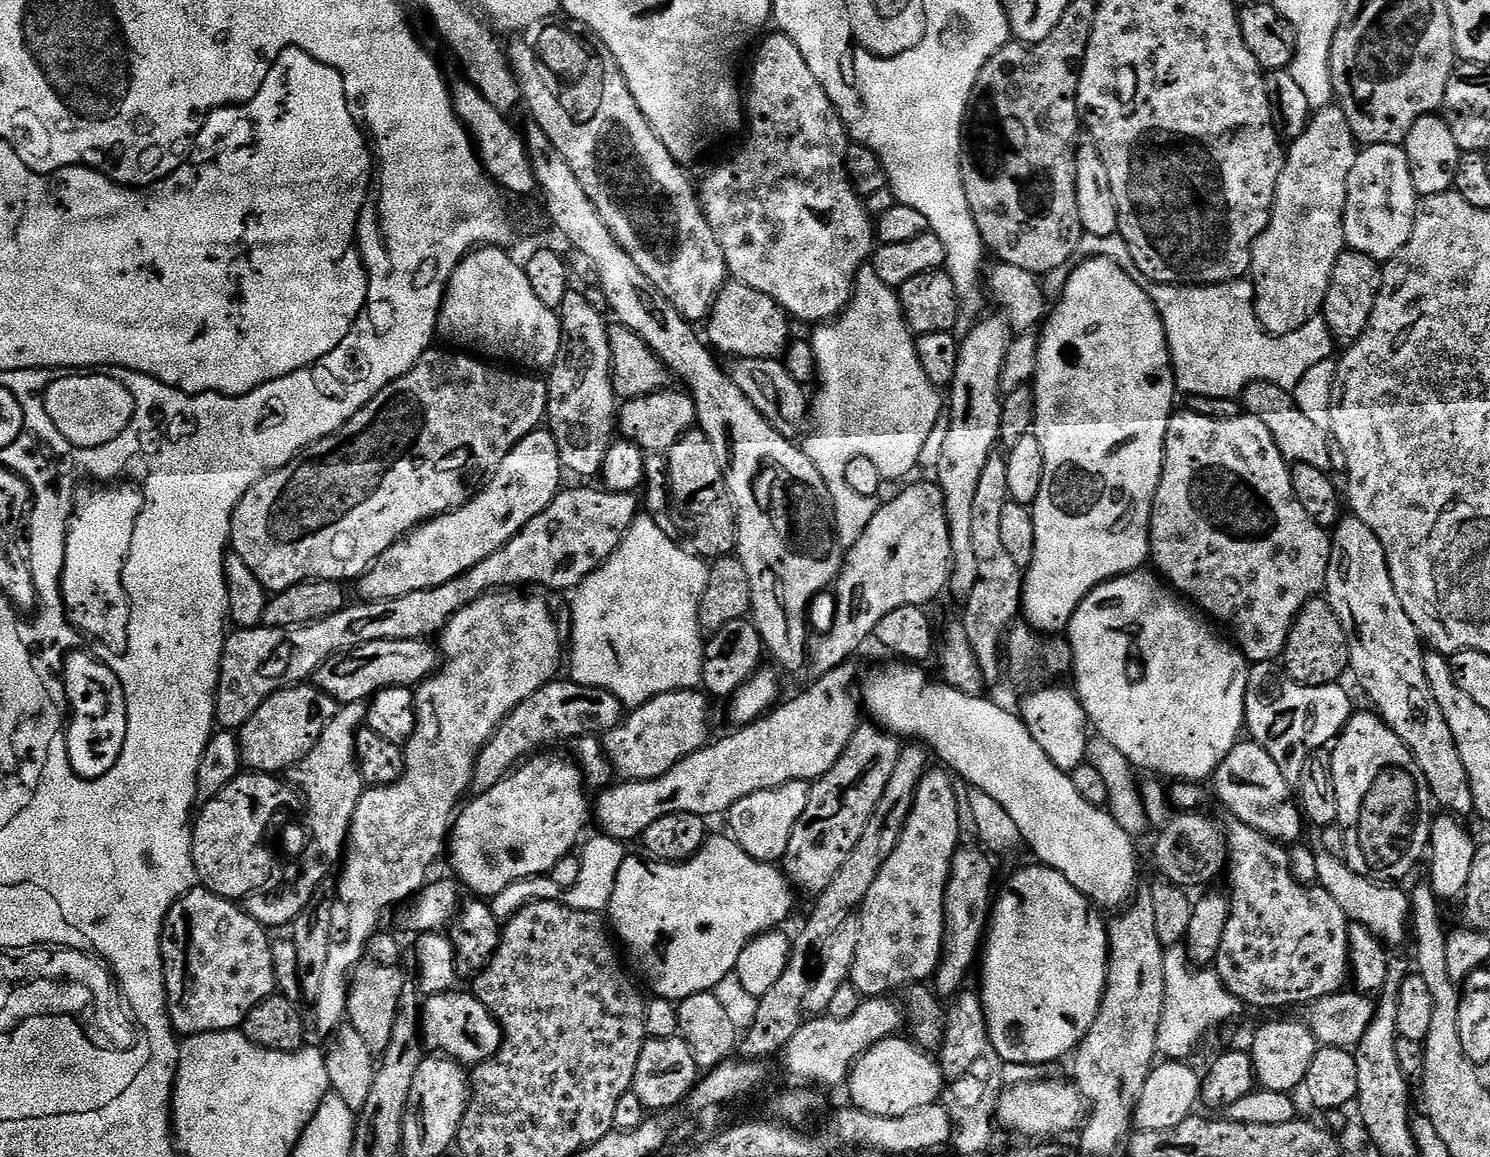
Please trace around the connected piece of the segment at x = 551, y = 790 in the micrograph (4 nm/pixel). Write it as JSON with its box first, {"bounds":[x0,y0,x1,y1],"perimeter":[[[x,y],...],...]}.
{"bounds":[450,754,590,898],"perimeter":[[[537,754],[521,763],[516,771],[498,782],[498,786],[479,793],[468,805],[465,803],[464,813],[462,808],[455,817],[450,828],[452,868],[456,871],[455,879],[467,891],[468,888],[472,891],[469,893],[491,898],[514,882],[551,873],[552,867],[575,849],[572,847],[579,842],[588,820],[590,824],[590,796],[588,800],[586,781],[579,767],[571,759],[559,760],[556,756],[544,755],[548,754]]]}

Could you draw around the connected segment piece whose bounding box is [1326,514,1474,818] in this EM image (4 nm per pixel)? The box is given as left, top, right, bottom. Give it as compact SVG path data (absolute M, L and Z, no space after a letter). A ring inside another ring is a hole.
M1348 514L1337 519L1331 529L1327 553L1326 599L1348 639L1351 675L1360 679L1365 694L1372 699L1371 707L1388 728L1402 738L1418 762L1431 799L1435 803L1437 800L1445 813L1457 818L1471 817L1474 809L1466 766L1462 766L1462 758L1458 758L1454 736L1438 710L1438 702L1434 702L1430 682L1426 682L1422 637L1414 622L1410 622L1410 614L1402 610L1402 602L1398 602L1382 542L1378 542L1366 522Z

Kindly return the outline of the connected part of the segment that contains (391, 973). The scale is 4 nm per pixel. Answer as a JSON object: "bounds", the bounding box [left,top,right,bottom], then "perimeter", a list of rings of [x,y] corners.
{"bounds":[347,931,406,1054],"perimeter":[[[381,931],[368,941],[364,956],[350,973],[348,986],[347,1023],[358,1030],[362,1042],[373,1054],[383,1054],[390,1042],[396,1016],[400,1013],[400,999],[406,990],[404,968],[400,965],[400,944],[390,933]]]}

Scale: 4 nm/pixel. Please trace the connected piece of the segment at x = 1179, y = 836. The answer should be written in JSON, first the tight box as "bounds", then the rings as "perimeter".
{"bounds":[1152,810,1226,890],"perimeter":[[[1184,810],[1173,815],[1168,823],[1159,829],[1156,836],[1156,845],[1152,848],[1152,860],[1163,879],[1174,882],[1179,888],[1193,890],[1199,884],[1208,884],[1216,875],[1223,873],[1226,868],[1226,856],[1222,851],[1222,832],[1216,829],[1216,824],[1208,816],[1203,816],[1200,810]]]}

